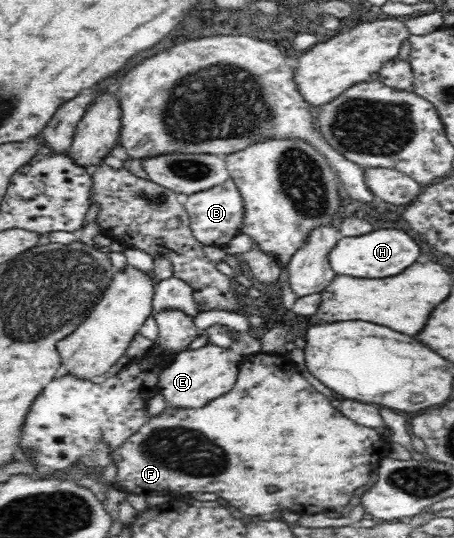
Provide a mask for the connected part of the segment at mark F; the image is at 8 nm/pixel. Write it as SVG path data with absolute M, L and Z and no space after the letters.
M260 353L253 354L253 357L245 357L233 389L230 389L229 393L221 395L219 399L206 403L203 409L185 411L169 406L161 415L149 418L148 423L143 425L136 435L133 435L121 448L111 453L111 459L115 460L118 470L115 484L127 492L145 495L145 497L149 497L149 495L173 496L174 494L189 493L189 491L215 493L215 495L227 499L235 509L241 509L241 511L247 509L245 515L265 515L265 513L283 511L284 509L295 511L301 515L324 513L330 509L347 511L350 508L351 499L357 494L355 491L358 492L368 484L371 475L378 469L377 465L392 450L392 443L387 441L385 437L381 437L377 429L361 427L361 425L353 423L351 419L345 419L345 415L341 411L337 411L323 393L313 389L303 375L295 373L293 369L285 371L279 365L271 365L269 361L263 361L263 359L259 361Z

